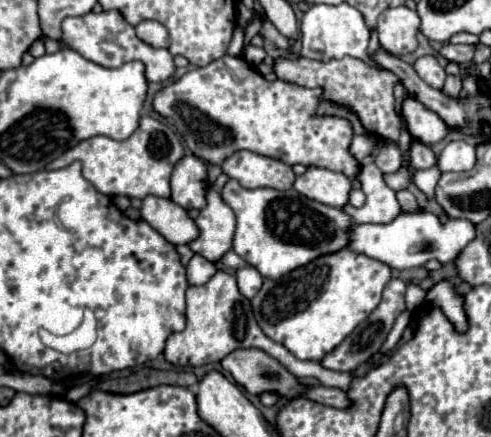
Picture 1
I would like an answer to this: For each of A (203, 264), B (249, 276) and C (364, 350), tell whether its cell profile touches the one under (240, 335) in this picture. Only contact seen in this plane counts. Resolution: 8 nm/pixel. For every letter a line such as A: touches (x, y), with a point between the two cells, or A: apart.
A: touches (206, 282)
B: touches (238, 288)
C: touches (333, 369)

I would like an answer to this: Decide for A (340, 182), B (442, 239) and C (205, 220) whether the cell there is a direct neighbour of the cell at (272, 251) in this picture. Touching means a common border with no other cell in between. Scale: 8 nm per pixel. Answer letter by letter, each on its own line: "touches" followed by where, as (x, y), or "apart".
A: touches (315, 199)
B: touches (349, 235)
C: touches (234, 217)

